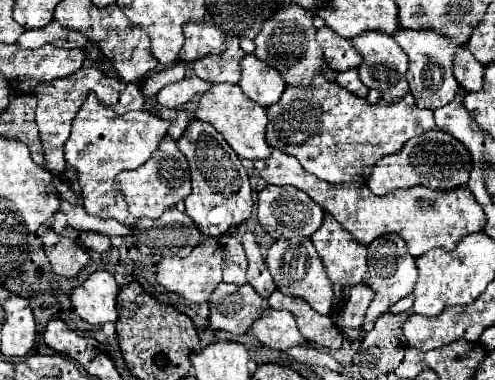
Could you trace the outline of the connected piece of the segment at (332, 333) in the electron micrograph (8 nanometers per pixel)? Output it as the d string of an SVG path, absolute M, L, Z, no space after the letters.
M275 290L267 298L267 302L273 310L289 310L297 320L301 334L309 342L317 342L319 346L325 346L325 348L341 348L341 342L343 342L341 330L333 326L333 320L329 316L317 314L303 298L289 298L287 294L281 294L279 290Z

